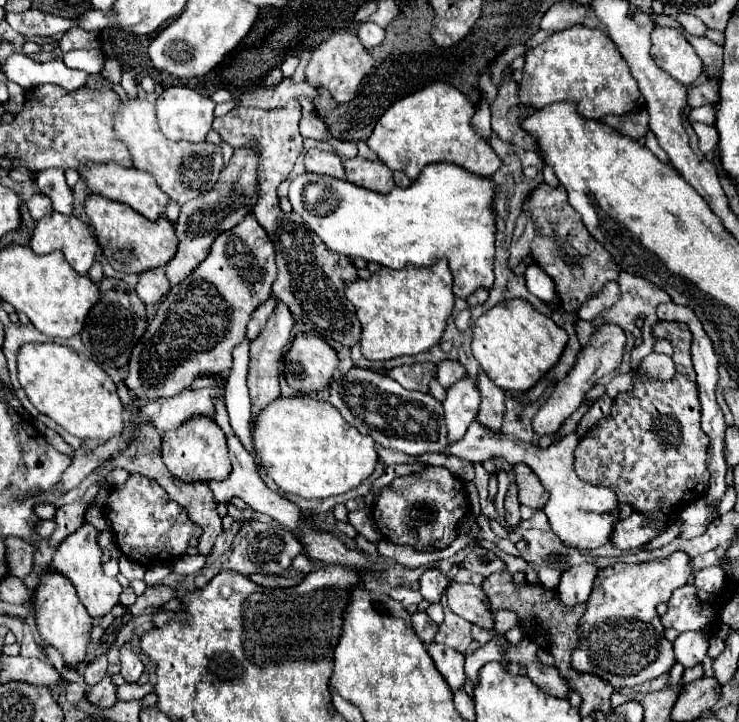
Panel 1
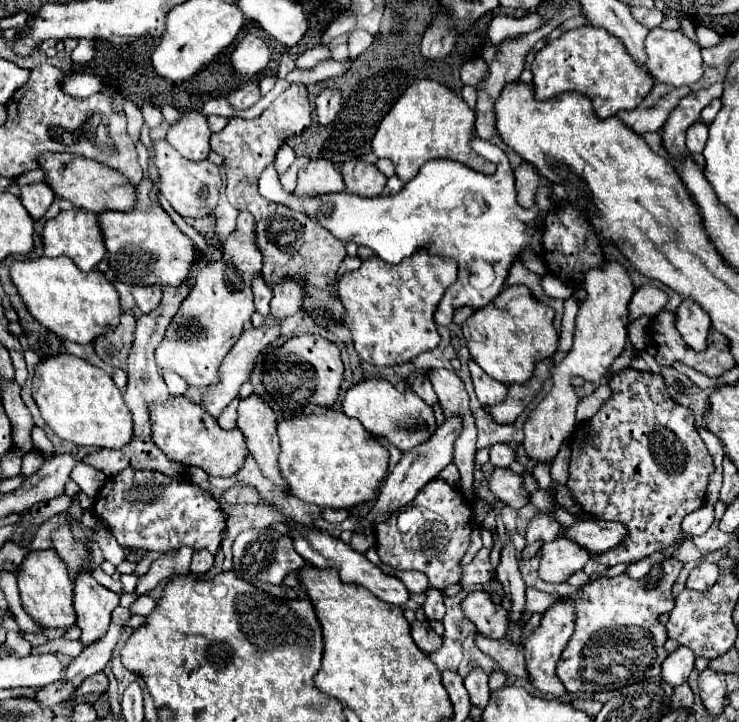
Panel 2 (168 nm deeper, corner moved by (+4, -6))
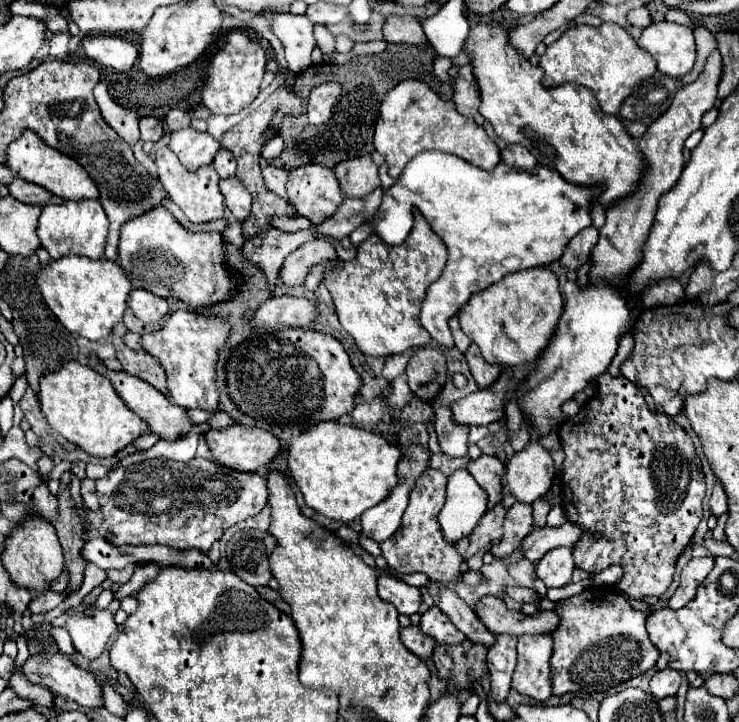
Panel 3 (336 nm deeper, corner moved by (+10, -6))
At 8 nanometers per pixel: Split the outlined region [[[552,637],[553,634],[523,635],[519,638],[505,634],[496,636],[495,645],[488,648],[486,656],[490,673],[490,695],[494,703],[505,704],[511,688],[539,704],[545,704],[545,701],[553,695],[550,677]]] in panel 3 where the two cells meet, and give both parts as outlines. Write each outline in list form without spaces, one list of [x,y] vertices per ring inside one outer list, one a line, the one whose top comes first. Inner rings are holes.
[[[505,634],[496,636],[496,643],[488,648],[486,659],[492,701],[505,704],[517,664],[517,638]]]
[[[553,634],[523,635],[517,638],[517,664],[511,688],[520,695],[545,704],[552,694],[550,659],[553,653]]]

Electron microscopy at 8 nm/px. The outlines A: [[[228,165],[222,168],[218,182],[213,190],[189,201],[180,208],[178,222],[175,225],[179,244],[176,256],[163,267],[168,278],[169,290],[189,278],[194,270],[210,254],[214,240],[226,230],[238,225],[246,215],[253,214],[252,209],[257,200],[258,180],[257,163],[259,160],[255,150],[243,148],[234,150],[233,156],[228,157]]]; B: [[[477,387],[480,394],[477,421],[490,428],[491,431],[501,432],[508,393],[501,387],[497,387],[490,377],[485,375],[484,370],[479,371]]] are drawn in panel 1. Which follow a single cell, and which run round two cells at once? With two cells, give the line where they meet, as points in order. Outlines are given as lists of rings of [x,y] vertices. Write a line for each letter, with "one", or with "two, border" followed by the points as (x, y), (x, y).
A: one
B: one

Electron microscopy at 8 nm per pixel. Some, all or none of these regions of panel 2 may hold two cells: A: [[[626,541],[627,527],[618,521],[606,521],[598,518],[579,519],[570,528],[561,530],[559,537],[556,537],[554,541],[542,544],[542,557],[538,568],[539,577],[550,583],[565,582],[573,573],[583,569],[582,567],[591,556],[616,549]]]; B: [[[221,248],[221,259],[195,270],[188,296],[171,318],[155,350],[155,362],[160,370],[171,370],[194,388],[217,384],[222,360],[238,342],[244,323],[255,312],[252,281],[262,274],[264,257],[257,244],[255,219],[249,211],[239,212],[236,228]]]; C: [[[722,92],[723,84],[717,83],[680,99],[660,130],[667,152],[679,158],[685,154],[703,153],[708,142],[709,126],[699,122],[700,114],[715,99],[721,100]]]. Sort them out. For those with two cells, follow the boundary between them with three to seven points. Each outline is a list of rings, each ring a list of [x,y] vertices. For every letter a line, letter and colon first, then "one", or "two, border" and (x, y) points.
A: two, border (560, 533), (580, 544), (591, 555)
B: one
C: two, border (698, 122), (696, 121), (685, 133), (684, 144), (689, 153)

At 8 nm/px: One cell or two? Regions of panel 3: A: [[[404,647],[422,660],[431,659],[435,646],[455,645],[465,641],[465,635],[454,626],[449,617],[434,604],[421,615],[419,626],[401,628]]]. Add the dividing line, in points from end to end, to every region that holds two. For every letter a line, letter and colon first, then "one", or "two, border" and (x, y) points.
A: two, border (419, 625), (419, 628), (437, 645)

